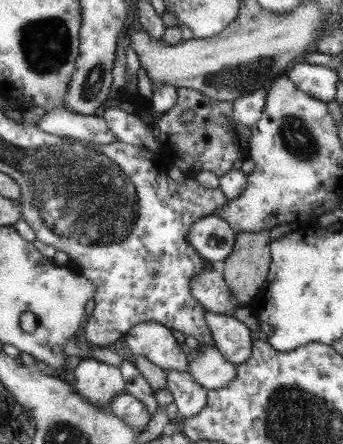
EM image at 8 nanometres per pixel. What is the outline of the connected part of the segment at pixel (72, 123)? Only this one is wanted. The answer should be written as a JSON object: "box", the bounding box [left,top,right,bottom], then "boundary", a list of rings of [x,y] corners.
{"box":[36,108,117,145],"boundary":[[[65,108],[46,112],[36,126],[60,138],[75,138],[98,145],[117,141],[103,117],[81,115]]]}

